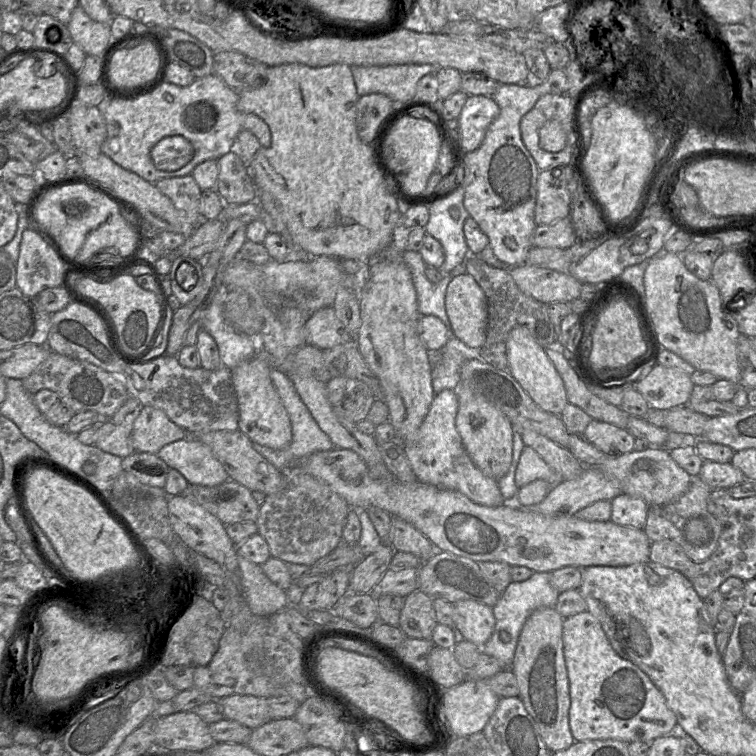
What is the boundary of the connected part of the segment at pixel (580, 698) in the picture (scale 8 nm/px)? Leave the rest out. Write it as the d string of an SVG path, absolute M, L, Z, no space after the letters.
M584 611L574 616L565 618L563 621L562 638L570 691L569 725L575 741L616 739L626 743L642 741L650 744L656 738L671 734L672 732L675 732L677 729L679 729L676 716L669 708L661 691L654 685L648 675L644 673L639 667L637 667L632 662L621 658L615 652L606 634L604 633L600 622L589 611Z

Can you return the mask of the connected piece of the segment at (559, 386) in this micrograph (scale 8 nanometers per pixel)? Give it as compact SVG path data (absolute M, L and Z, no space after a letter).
M516 326L507 338L508 370L544 411L560 416L568 404L564 382L543 348L525 326Z

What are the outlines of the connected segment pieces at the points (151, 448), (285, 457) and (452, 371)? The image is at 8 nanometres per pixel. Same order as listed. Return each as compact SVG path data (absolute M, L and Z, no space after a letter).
M142 406L131 431L134 452L157 454L165 445L184 439L188 433L160 409Z
M276 368L271 369L270 377L275 390L288 414L292 427L292 441L290 445L281 450L275 450L260 444L253 443L253 447L260 455L268 460L276 469L283 471L294 465L297 461L320 451L334 449L334 444L330 438L320 429L308 408L299 397L290 378Z
M452 331L444 347L437 350L432 370L432 385L435 395L444 389L452 389L460 382L462 365L473 358L480 358L479 349L467 346Z

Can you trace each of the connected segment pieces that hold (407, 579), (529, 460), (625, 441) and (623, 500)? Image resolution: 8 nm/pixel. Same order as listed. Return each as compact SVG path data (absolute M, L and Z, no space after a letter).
M418 568L394 571L388 569L371 592L375 597L385 594L406 597L418 590Z
M524 446L515 473L516 486L521 488L534 480L544 480L551 487L558 485L563 479L543 460L543 458L530 446Z
M591 419L584 434L606 455L620 455L634 450L635 437L627 429L610 423Z
M621 492L610 502L612 522L621 526L643 529L648 512L648 504L643 499Z

